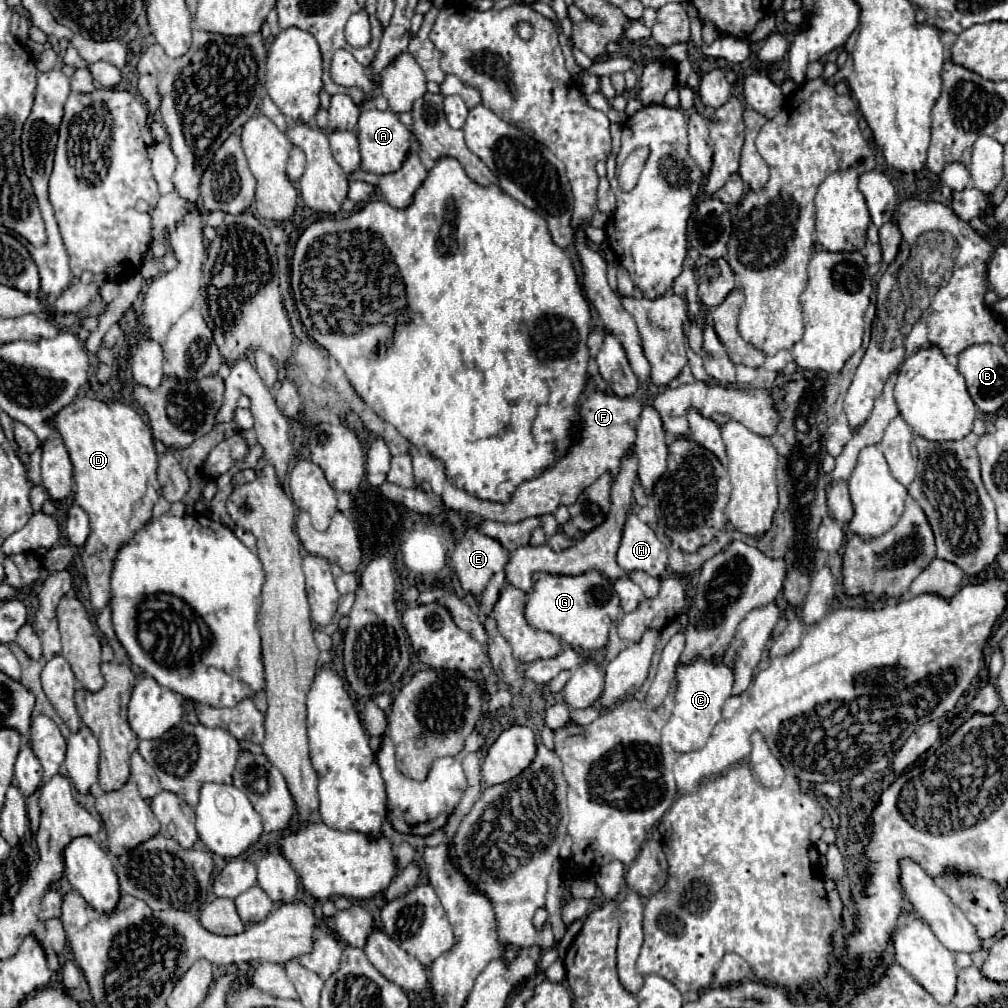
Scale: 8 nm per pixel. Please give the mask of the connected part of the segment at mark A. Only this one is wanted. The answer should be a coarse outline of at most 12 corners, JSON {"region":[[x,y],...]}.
{"region":[[361,111],[361,167],[393,173],[413,147],[393,111]]}

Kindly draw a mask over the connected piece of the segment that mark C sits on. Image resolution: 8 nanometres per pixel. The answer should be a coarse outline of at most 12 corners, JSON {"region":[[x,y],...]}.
{"region":[[677,667],[675,709],[663,741],[699,751],[731,697],[733,671]]}

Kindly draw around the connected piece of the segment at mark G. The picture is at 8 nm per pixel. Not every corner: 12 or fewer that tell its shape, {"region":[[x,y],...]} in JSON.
{"region":[[599,571],[535,573],[523,615],[597,651],[619,619]]}

